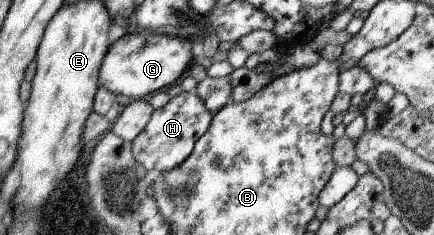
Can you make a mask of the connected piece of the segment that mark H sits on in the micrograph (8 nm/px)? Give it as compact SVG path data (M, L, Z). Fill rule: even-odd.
M183 91L178 97L170 98L163 108L154 110L147 126L132 140L132 153L138 163L144 165L146 170L170 171L178 167L192 152L198 138L209 128L213 113L194 91Z

